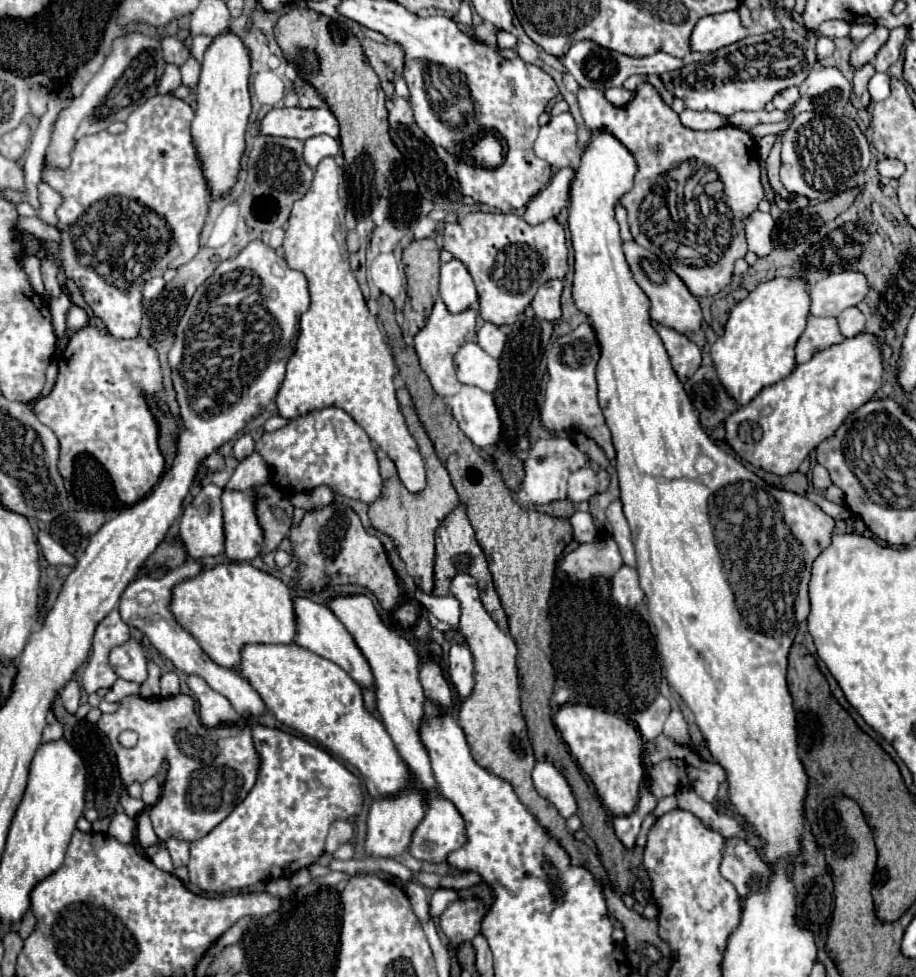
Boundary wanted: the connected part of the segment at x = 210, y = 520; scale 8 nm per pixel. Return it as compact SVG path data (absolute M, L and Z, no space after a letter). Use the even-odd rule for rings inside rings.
M208 484L183 510L179 536L190 558L208 558L224 552L220 494L222 490L218 486Z

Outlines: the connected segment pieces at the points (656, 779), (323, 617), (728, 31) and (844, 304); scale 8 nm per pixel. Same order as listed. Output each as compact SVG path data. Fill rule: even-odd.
M660 734L656 740L654 740L654 750L648 750L648 762L650 762L650 780L652 780L652 786L650 786L650 792L654 794L656 800L662 800L666 796L672 796L676 794L680 788L694 788L694 792L706 800L706 802L712 802L716 792L718 792L718 786L720 782L726 780L724 776L724 770L716 764L716 762L708 762L708 760L702 760L702 756L698 752L694 752L692 748L688 746L680 746L676 744L672 738L668 738L666 734Z
M296 598L294 600L294 610L296 610L296 624L298 624L298 636L296 636L296 644L322 656L332 660L334 664L338 664L340 668L344 668L354 682L358 682L362 688L366 690L376 690L374 684L374 676L370 670L368 660L364 658L364 654L360 652L360 648L356 646L352 634L342 626L342 622L334 616L334 612L322 604L312 602L310 598Z
M722 12L704 16L696 22L690 34L690 50L692 52L716 52L722 46L730 46L732 42L742 40L748 30L740 24L738 12Z
M832 272L810 288L812 316L838 316L866 296L866 278L858 272Z

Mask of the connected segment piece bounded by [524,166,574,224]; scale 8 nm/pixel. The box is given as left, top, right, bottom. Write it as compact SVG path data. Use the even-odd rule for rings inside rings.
M566 166L558 170L548 182L548 186L528 202L524 212L526 222L540 224L546 222L548 218L558 216L558 212L568 206L572 180L574 180L574 166Z

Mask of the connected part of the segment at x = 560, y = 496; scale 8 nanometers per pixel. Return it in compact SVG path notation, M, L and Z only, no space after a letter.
M538 438L536 442L532 442L528 458L522 462L524 468L524 478L520 482L520 490L516 496L516 502L522 508L536 508L536 506L544 506L550 504L554 500L564 500L566 498L566 480L574 470L580 470L588 466L588 456L584 452L580 452L574 442L570 442L568 438Z

